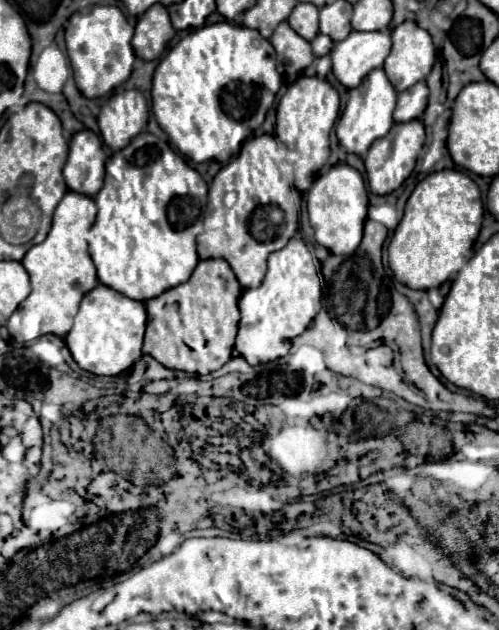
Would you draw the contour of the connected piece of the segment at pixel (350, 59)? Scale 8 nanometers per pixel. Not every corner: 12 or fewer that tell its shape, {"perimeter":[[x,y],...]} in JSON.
{"perimeter":[[351,31],[331,51],[333,73],[355,87],[391,51],[391,31]]}

